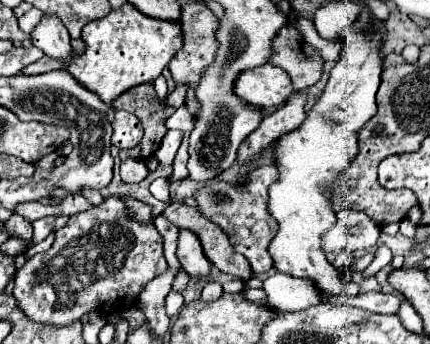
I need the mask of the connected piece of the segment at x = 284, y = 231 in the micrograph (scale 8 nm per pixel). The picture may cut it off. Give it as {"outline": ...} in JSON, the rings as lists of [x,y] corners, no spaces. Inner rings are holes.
{"outline":[[[377,27],[369,35],[363,35],[363,33],[349,35],[345,39],[343,55],[341,55],[339,63],[335,65],[335,69],[331,71],[325,89],[321,91],[321,95],[317,97],[315,105],[307,113],[307,119],[293,133],[287,133],[285,137],[281,137],[281,141],[275,141],[271,145],[271,151],[273,151],[273,157],[275,157],[275,165],[279,169],[279,179],[277,179],[277,183],[273,183],[269,187],[269,201],[267,201],[269,213],[279,223],[279,233],[275,235],[275,239],[269,245],[273,267],[277,271],[289,273],[293,277],[309,277],[309,279],[313,279],[313,283],[323,293],[331,293],[331,295],[341,293],[343,291],[343,283],[341,283],[341,275],[325,259],[325,255],[321,251],[321,235],[335,223],[333,189],[335,189],[339,177],[349,167],[349,163],[359,153],[359,137],[357,137],[357,133],[377,113],[375,93],[379,89],[379,75],[381,75],[381,61],[383,61],[379,57],[381,45],[383,45],[383,37],[379,35]]]}

